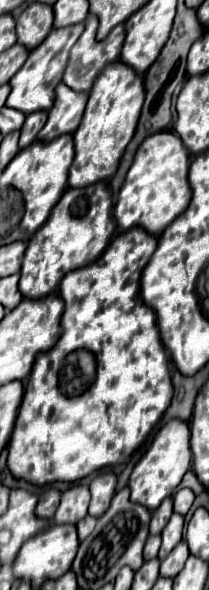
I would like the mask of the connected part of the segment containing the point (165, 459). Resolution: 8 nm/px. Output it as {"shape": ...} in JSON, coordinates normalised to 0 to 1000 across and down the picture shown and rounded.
{"shape":[[[809,712],[732,742],[713,763],[684,769],[684,776],[646,786],[617,827],[627,827],[627,847],[656,854],[684,854],[713,864],[742,864],[780,844],[818,841],[828,831],[876,814],[885,800],[914,790],[914,756],[904,756],[904,719],[876,712]]]}

